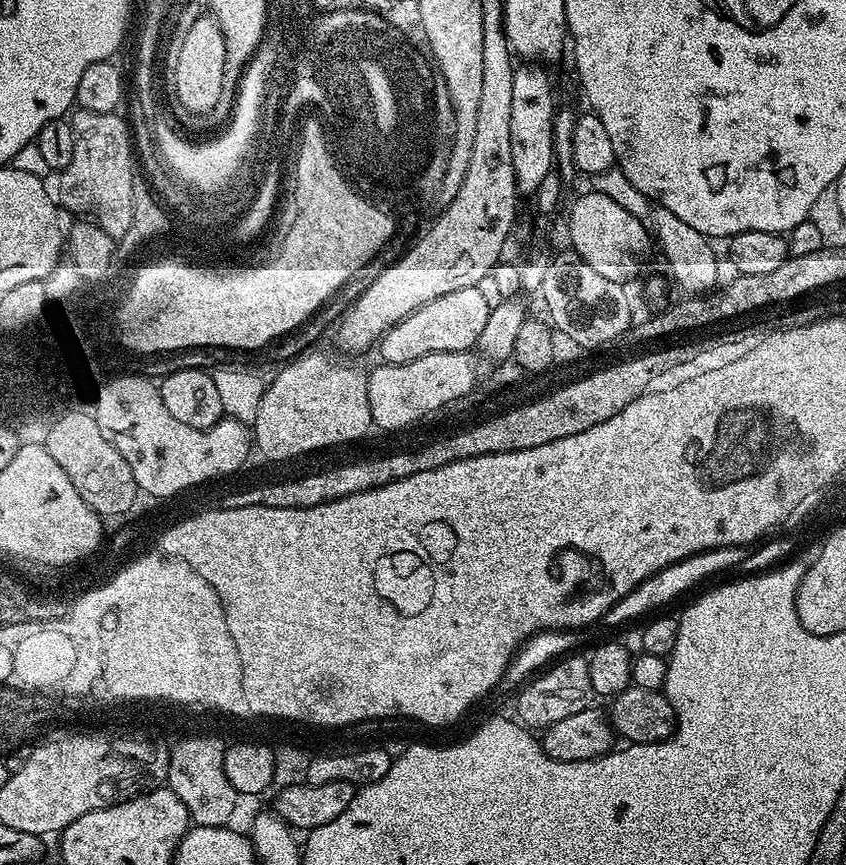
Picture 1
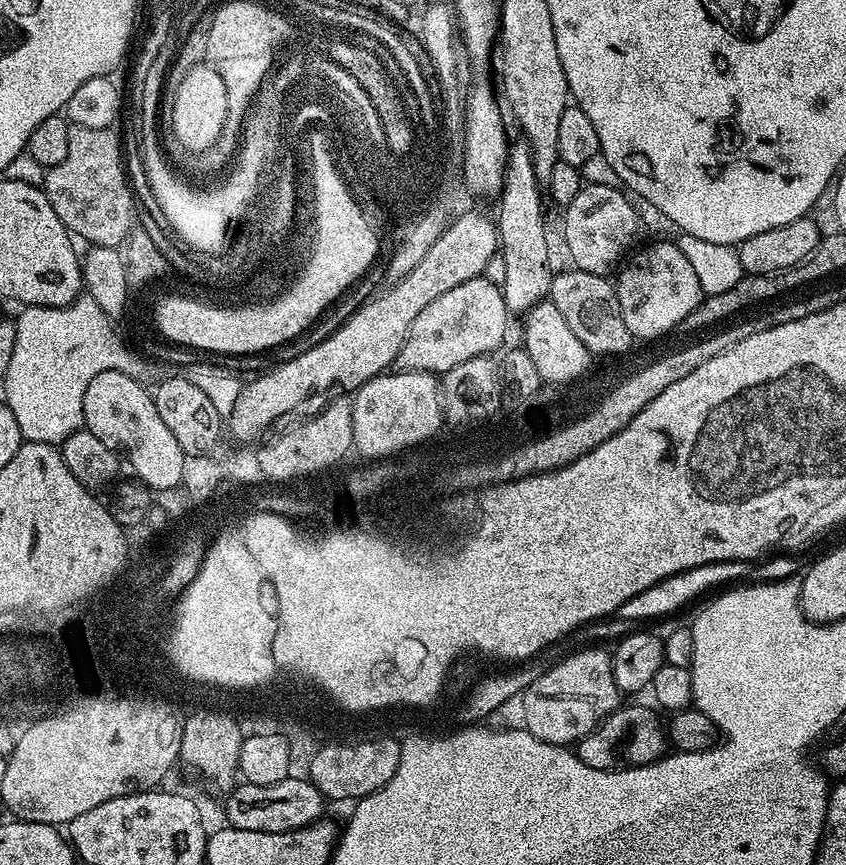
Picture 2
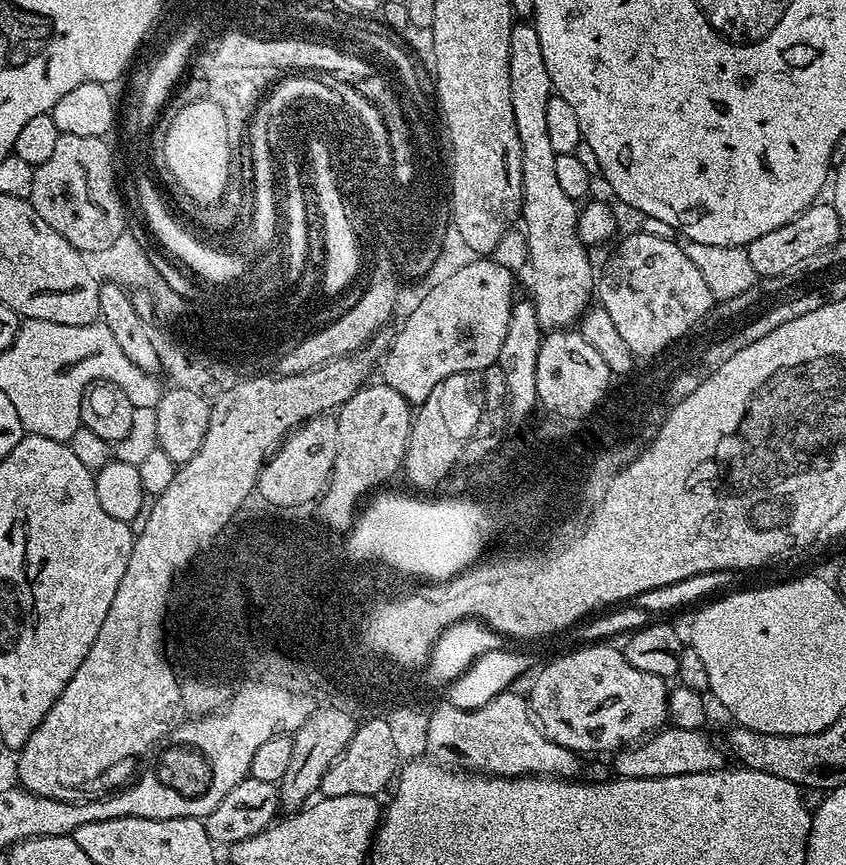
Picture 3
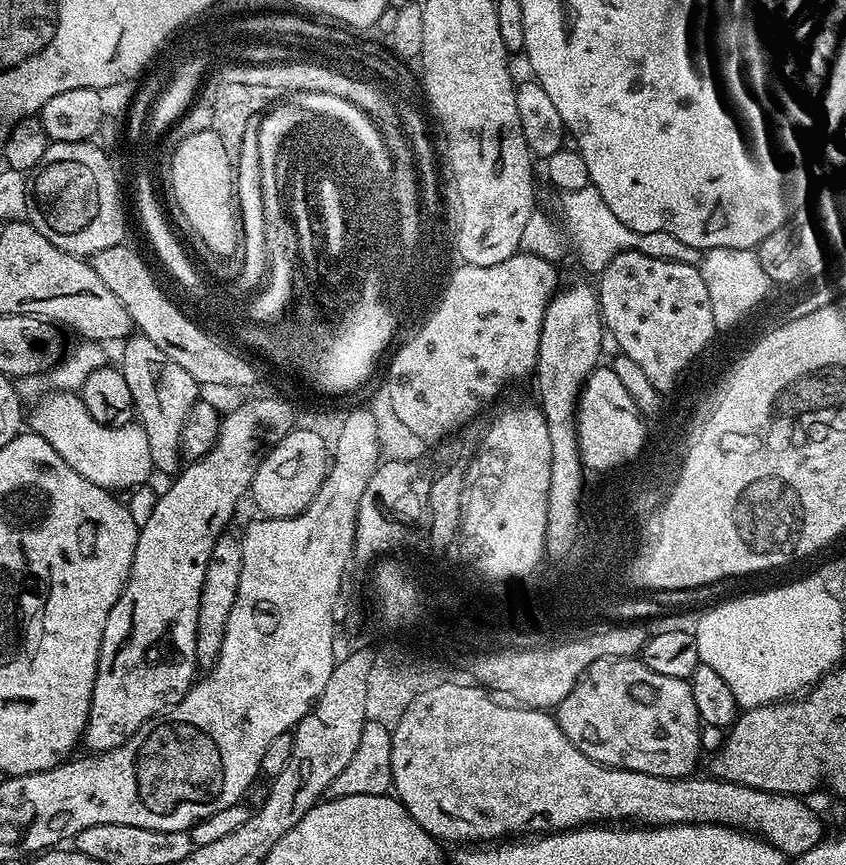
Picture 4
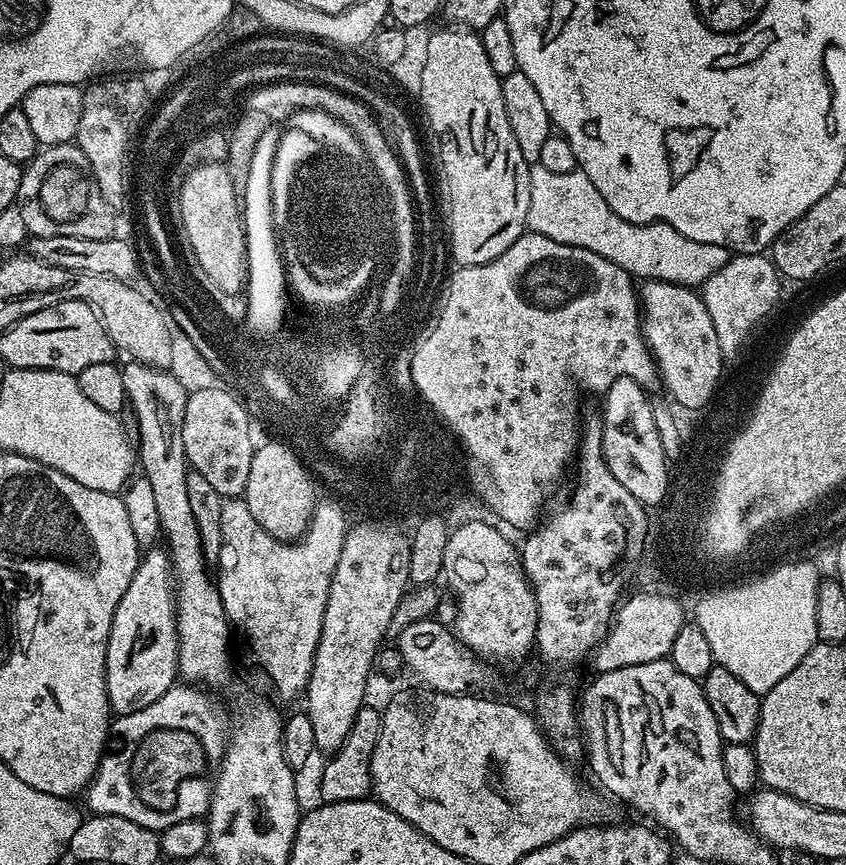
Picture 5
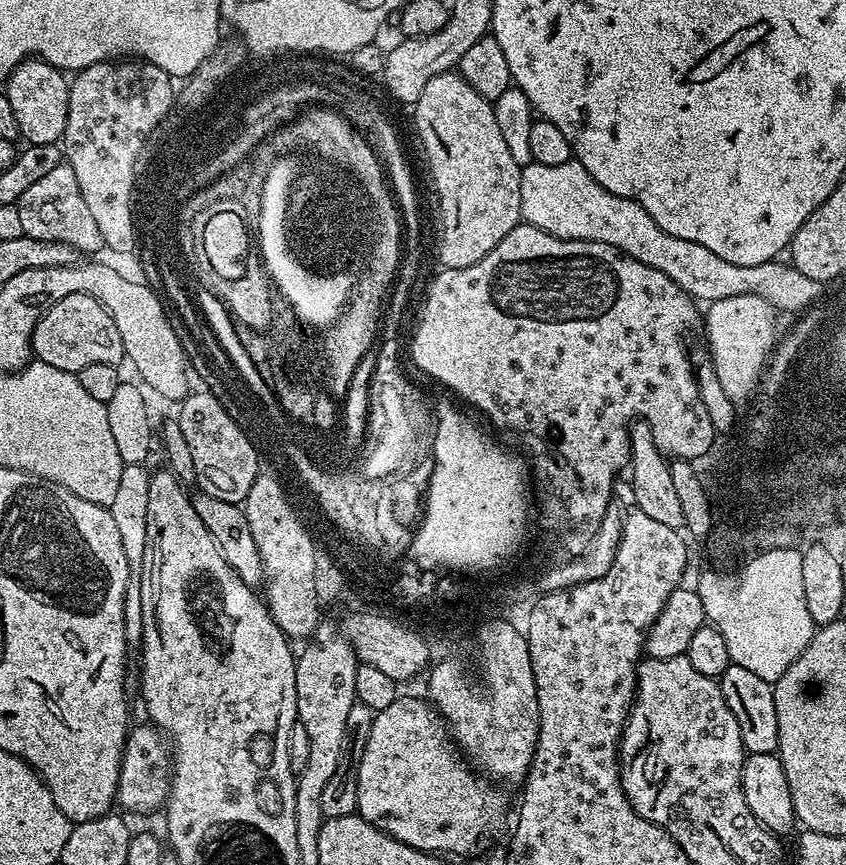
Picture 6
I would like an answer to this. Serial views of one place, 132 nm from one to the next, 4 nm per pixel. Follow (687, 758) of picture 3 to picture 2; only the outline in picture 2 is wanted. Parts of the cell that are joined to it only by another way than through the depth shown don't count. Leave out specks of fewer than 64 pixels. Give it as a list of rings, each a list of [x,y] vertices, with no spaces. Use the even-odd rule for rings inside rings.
[[[628,704],[616,709],[590,734],[575,745],[580,761],[594,770],[637,768],[660,760],[669,751],[670,741],[665,725],[644,704]]]

